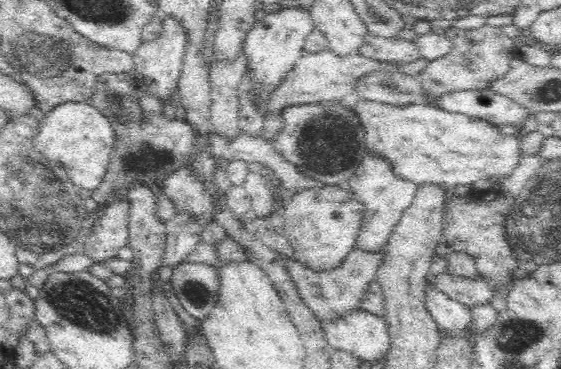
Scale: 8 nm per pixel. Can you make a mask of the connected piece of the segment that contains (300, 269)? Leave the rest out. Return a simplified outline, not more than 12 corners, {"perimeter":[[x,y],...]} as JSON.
{"perimeter":[[388,243],[356,245],[332,271],[287,256],[285,266],[321,318],[349,316],[376,280]]}

